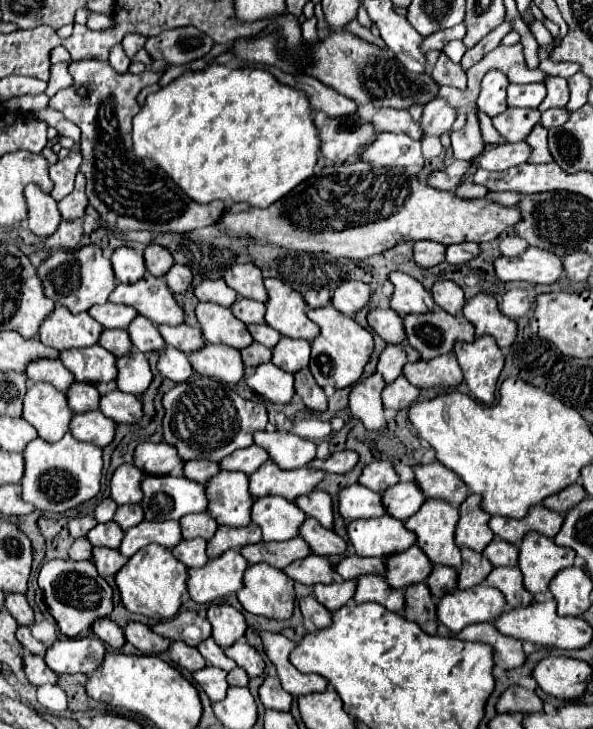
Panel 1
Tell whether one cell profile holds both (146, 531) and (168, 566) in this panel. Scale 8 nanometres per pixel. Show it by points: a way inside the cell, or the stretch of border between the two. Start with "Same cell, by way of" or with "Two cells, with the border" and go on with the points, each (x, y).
Two cells, with the border (128, 559), (137, 550), (152, 543), (160, 544), (170, 549)

